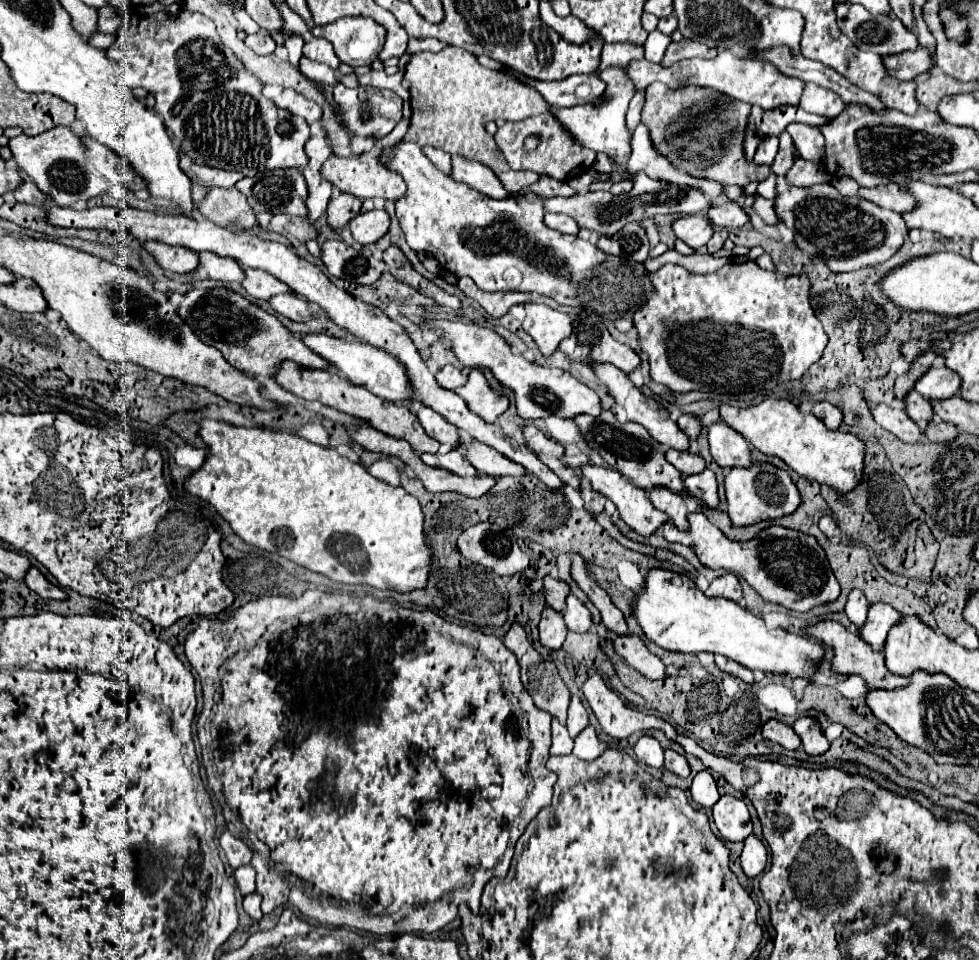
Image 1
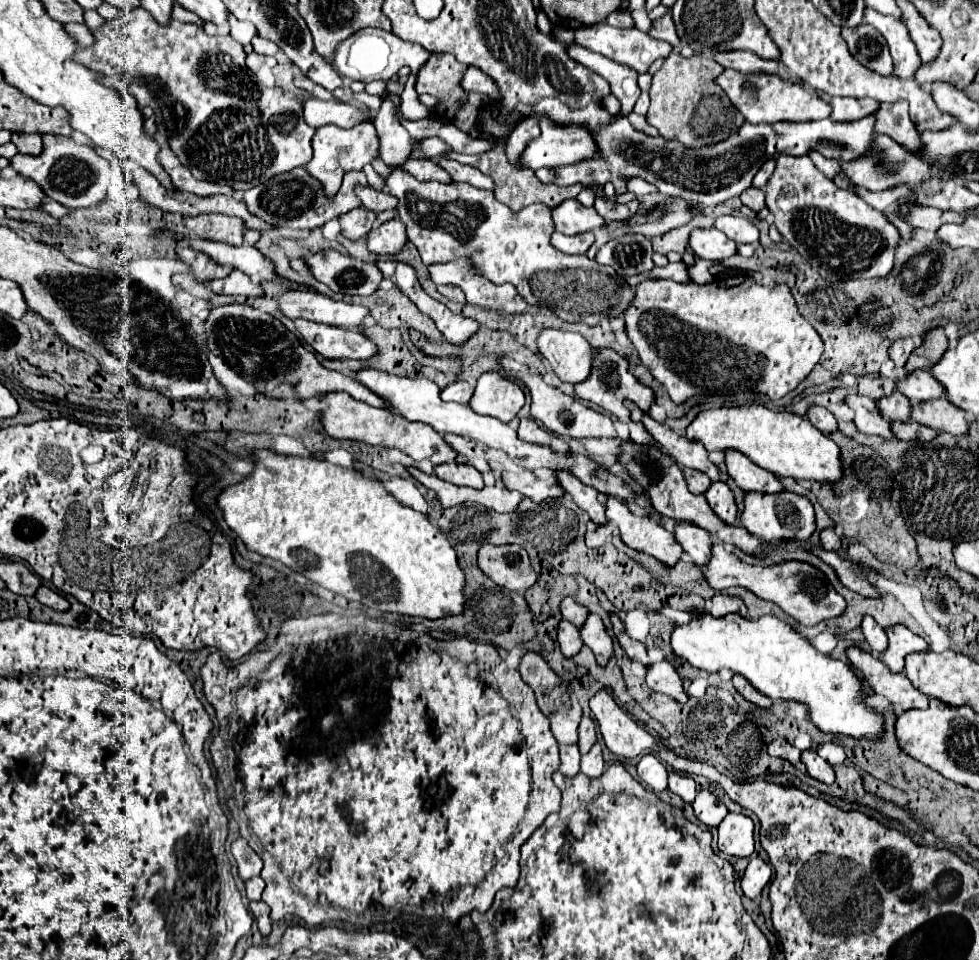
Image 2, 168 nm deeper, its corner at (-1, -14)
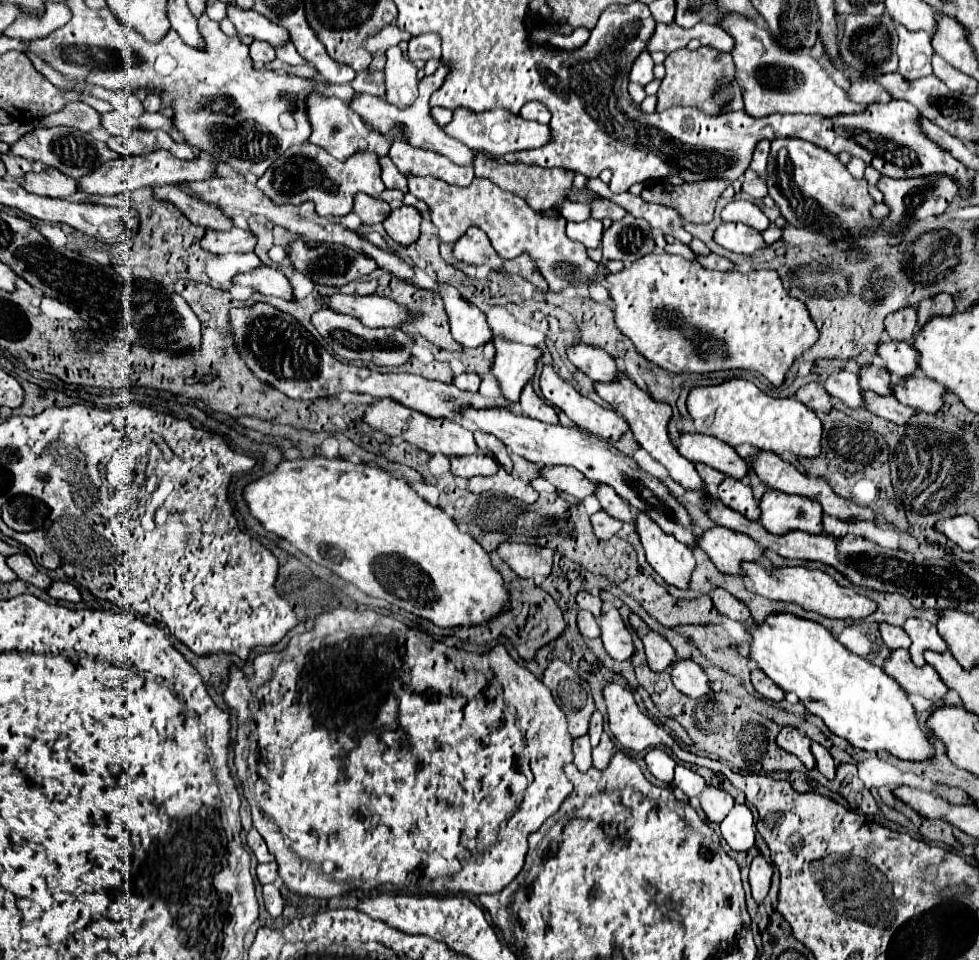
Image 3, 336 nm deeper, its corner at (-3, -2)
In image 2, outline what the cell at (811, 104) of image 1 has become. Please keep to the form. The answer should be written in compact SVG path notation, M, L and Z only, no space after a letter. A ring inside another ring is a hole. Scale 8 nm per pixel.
M831 98L829 100L831 114L829 118L837 122L849 122L849 120L861 120L869 116L873 110L877 110L877 102L873 100L857 100L857 98Z

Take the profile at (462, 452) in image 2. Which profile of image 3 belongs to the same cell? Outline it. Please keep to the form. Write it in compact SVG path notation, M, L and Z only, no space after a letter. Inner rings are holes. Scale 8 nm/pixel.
M475 432L475 442L477 442L477 446L479 446L483 452L489 452L491 456L495 456L495 460L497 460L507 472L513 470L513 460L511 460L507 448L505 448L495 436L483 434L483 432Z

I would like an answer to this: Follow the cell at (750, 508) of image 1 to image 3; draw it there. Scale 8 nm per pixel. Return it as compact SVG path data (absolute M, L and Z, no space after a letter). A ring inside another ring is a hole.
M767 488L759 506L761 506L759 522L771 534L783 536L795 530L801 530L807 534L823 532L823 524L821 524L823 510L819 502Z

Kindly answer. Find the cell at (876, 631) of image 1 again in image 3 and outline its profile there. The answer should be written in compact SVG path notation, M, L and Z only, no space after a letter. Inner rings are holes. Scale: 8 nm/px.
M909 618L903 626L903 630L907 630L907 634L911 636L913 644L909 648L911 658L917 666L925 666L925 658L923 654L927 650L933 652L947 652L947 642L939 636L935 624L931 624L929 620L921 620L921 618Z

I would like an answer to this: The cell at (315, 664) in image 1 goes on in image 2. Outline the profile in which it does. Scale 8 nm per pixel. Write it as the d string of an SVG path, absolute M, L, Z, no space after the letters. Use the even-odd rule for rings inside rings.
M329 612L327 616L327 622L321 620L315 624L309 620L307 624L305 620L305 626L297 626L297 618L287 618L281 622L277 640L269 650L251 654L239 666L225 666L221 664L221 658L207 658L199 672L203 680L203 692L209 703L213 704L220 723L219 734L211 742L211 756L217 758L215 752L221 752L223 762L213 766L229 774L233 800L237 802L241 816L249 826L253 826L257 838L261 838L261 844L265 844L265 850L277 858L281 870L285 870L291 880L289 894L263 896L271 908L271 918L279 920L287 914L293 914L305 920L309 926L339 920L355 924L355 928L365 928L369 926L367 910L373 906L385 908L375 910L379 916L383 916L381 920L385 922L393 922L401 916L415 916L423 920L443 920L453 924L473 910L481 914L487 912L499 888L515 888L519 878L519 848L527 842L535 828L541 826L547 814L559 812L561 790L551 780L551 774L559 766L559 744L549 730L549 718L537 708L531 686L521 680L517 670L505 670L505 662L501 660L497 648L491 644L477 644L465 638L435 640L429 634L421 634L413 642L411 638L401 642L401 628L395 624L371 618L365 620L363 616L339 618L337 614ZM293 756L297 760L295 768L287 764Z

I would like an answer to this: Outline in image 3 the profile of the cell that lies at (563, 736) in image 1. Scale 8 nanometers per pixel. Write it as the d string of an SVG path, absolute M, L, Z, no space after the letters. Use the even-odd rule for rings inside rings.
M583 736L583 738L575 738L575 742L573 742L573 752L575 752L575 760L573 760L573 764L579 768L579 772L587 772L587 770L593 766L589 738L587 738L587 736Z

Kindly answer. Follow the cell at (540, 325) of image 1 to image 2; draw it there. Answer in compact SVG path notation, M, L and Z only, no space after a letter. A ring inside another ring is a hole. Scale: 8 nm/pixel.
M543 328L537 336L537 348L563 382L581 382L591 370L591 346L581 334Z

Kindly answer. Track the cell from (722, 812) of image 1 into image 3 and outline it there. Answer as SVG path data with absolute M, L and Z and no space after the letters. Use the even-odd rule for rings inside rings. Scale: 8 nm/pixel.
M745 804L733 806L727 818L721 822L721 834L731 850L747 852L755 844L755 822L753 814Z

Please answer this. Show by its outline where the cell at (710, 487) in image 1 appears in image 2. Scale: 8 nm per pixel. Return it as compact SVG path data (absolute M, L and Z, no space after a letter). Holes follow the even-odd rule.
M713 482L709 490L703 494L711 506L711 510L727 524L733 524L737 520L737 506L733 502L733 494L727 488L725 482Z

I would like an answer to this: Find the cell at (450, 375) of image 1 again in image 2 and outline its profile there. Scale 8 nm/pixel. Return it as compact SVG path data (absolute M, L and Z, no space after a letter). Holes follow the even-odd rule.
M461 380L451 382L449 386L445 386L445 388L441 390L441 398L443 398L445 402L467 404L467 402L471 400L471 396L473 396L473 388L471 388L467 382L461 382Z

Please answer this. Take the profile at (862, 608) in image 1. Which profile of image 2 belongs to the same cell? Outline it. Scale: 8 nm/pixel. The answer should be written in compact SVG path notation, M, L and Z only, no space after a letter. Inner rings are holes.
M865 616L863 622L861 622L861 630L863 630L863 636L865 636L867 644L871 646L873 654L879 654L879 652L885 650L885 646L887 646L885 630L881 630L881 626L877 622L873 622L873 618Z

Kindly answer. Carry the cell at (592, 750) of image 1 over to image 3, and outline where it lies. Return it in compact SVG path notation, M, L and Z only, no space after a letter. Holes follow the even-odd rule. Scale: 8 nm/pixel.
M603 734L601 744L597 748L593 748L593 766L599 770L605 770L609 766L611 756L613 756L613 742L611 742L609 734Z

